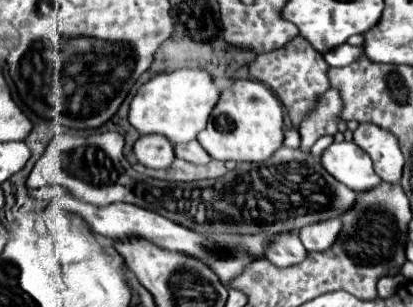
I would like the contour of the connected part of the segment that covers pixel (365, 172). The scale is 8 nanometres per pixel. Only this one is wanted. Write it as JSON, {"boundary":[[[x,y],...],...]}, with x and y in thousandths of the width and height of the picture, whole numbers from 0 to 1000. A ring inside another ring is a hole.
{"boundary":[[[801,466],[777,511],[777,537],[855,622],[889,622],[923,590],[903,557],[898,511],[860,466]]]}

